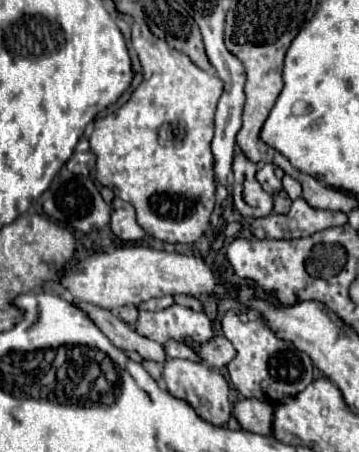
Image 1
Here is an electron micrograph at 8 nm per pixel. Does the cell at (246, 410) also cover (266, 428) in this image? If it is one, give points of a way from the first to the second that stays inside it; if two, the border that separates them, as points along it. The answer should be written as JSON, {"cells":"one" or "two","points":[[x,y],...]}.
{"cells":"one","points":[[247,416]]}

